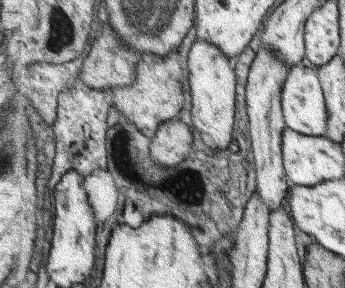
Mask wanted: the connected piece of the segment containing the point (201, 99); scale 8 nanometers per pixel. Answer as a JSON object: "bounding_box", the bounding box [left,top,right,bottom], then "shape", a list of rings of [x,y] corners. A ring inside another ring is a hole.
{"bounding_box":[188,39,238,147],"shape":[[[197,39],[188,52],[188,78],[193,91],[192,125],[196,131],[211,135],[218,147],[228,147],[234,131],[236,117],[236,85],[238,75],[234,69],[234,57],[225,54],[217,45]]]}

